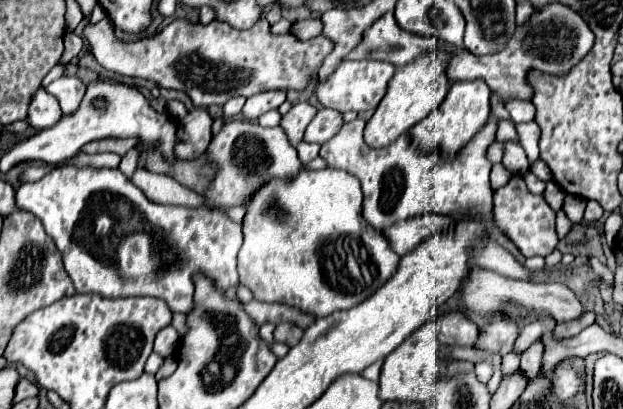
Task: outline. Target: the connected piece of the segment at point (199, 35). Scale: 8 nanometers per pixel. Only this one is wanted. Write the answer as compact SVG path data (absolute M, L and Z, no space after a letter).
M103 18L95 26L87 24L85 36L95 60L105 70L151 80L161 88L181 90L195 106L203 108L211 104L221 106L235 96L249 98L265 90L303 90L309 78L317 76L321 60L333 50L333 44L329 44L325 36L301 42L293 34L271 34L265 18L249 30L235 30L219 20L213 20L207 26L175 20L153 38L135 42L115 40L111 20Z

